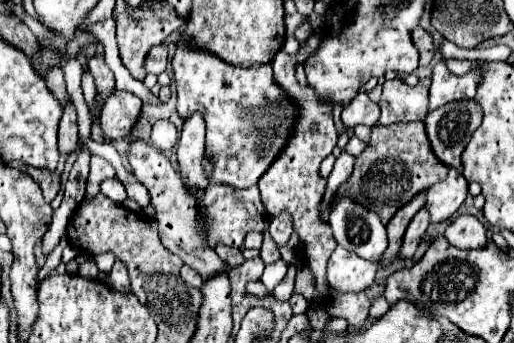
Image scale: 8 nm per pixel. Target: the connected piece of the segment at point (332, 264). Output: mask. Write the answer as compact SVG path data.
M336 247L328 261L328 283L340 291L366 291L376 277L378 263L366 261L362 257L356 257L356 253L348 253L342 247Z

